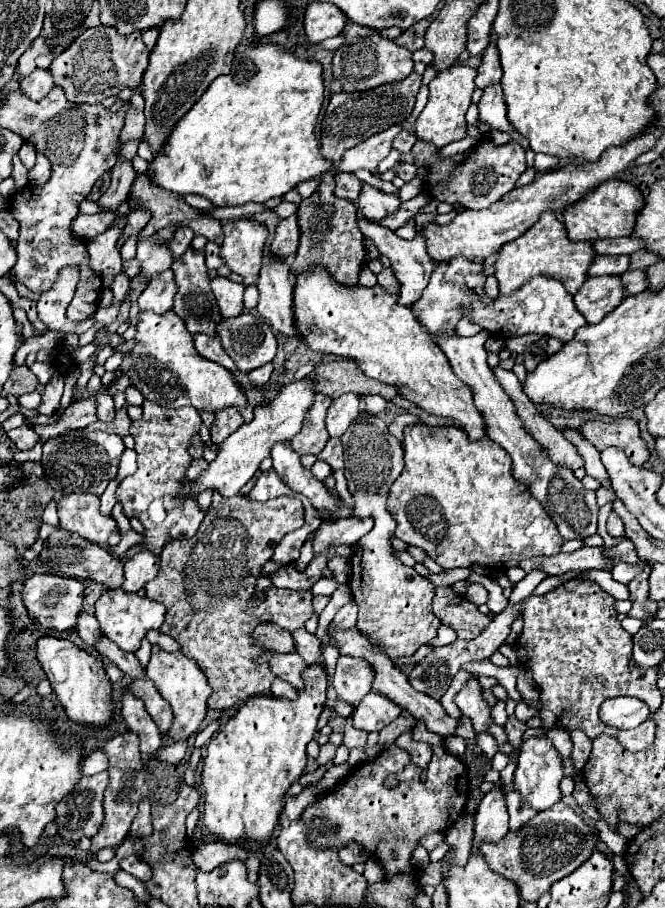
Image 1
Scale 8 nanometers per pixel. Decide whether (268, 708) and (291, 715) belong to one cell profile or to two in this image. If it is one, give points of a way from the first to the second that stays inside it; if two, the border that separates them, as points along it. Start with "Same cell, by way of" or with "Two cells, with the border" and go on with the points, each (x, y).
Same cell, by way of (279, 710)

